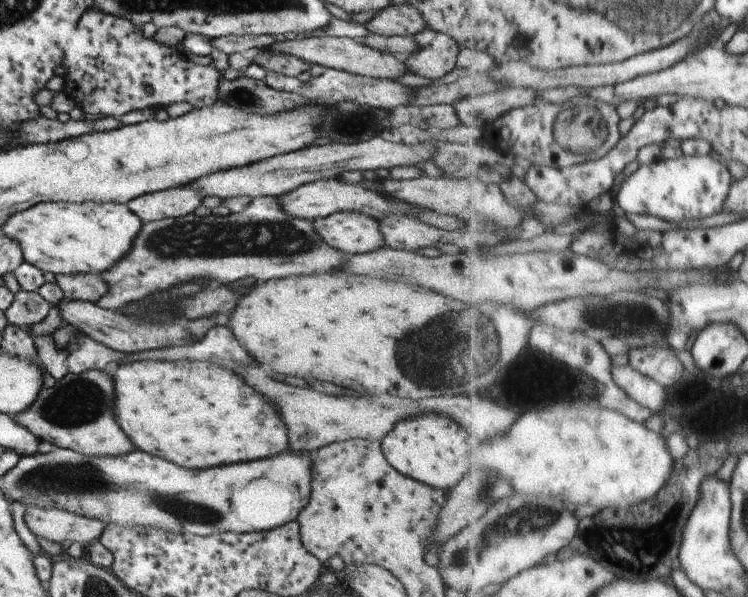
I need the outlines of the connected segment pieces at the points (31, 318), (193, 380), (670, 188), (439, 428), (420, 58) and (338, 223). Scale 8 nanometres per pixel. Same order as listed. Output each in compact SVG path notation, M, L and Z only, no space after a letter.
M19 290L13 295L9 308L4 310L7 323L22 327L39 324L47 316L51 305L45 302L37 291L27 292Z
M139 360L127 362L115 368L111 374L113 388L117 388L117 400L113 401L112 411L115 424L127 434L137 450L169 460L181 468L213 468L223 464L237 464L249 460L261 460L275 456L287 448L285 428L275 416L275 410L257 392L247 388L239 378L231 376L229 370L207 364L207 362L157 362Z
M669 153L665 159L641 165L626 177L618 188L615 201L628 213L650 214L675 222L701 220L724 210L732 180L726 162L715 160L710 153L701 156Z
M423 413L400 420L380 438L383 456L397 472L411 477L431 488L450 490L465 474L465 448L471 440L465 440L463 428L444 414Z
M427 28L410 37L416 44L416 49L411 54L395 57L404 60L404 67L409 73L432 81L455 68L459 48L453 39Z
M337 211L312 220L312 225L323 242L344 253L356 255L385 246L378 220L363 213Z

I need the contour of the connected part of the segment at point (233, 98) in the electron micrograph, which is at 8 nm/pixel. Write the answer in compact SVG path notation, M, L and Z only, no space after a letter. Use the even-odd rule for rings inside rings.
M222 77L217 94L217 103L221 98L221 100L226 100L230 107L261 116L301 110L317 100L295 93L276 91L261 79L245 77L236 77L229 81Z

